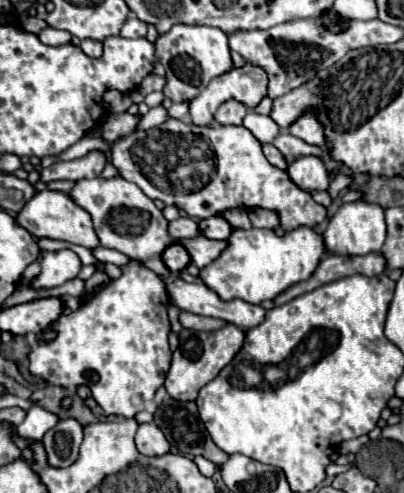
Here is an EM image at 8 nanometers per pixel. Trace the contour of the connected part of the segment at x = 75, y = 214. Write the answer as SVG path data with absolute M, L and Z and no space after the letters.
M41 190L37 192L25 206L23 210L19 212L17 216L17 222L29 230L33 236L41 238L55 238L55 240L63 240L63 242L71 242L71 244L79 244L79 246L85 246L89 250L97 248L99 246L99 238L95 234L95 228L91 224L91 216L87 210L79 208L71 196L67 192L55 192L55 190Z

